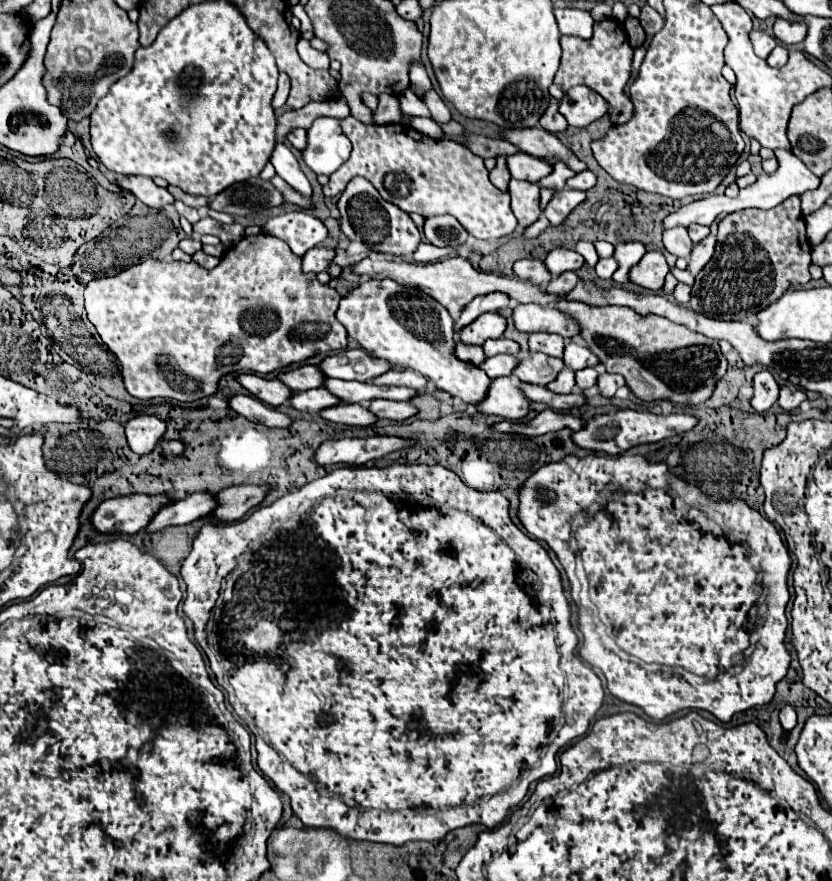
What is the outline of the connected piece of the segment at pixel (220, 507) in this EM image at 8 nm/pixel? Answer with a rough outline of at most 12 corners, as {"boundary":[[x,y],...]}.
{"boundary":[[229,486],[215,496],[211,516],[239,520],[271,486]]}

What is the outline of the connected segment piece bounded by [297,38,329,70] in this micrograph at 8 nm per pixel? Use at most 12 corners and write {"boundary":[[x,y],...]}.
{"boundary":[[305,38],[297,52],[315,70],[329,68],[329,56],[315,50]]}

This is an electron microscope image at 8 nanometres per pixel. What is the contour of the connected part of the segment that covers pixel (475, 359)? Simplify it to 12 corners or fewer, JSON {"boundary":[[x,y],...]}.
{"boundary":[[457,342],[459,360],[475,366],[485,360],[481,346],[467,346]]}

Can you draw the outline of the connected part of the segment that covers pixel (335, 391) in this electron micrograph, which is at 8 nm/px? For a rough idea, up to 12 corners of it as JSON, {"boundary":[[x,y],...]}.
{"boundary":[[325,378],[323,388],[341,402],[373,398],[409,400],[417,392],[371,382]]}

